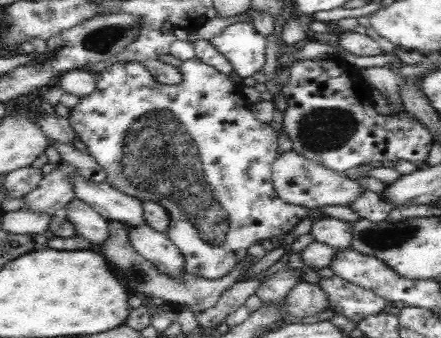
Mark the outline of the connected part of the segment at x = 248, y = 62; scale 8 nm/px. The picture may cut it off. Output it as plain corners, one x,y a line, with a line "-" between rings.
251,21
230,24
208,41
219,54
226,56
233,65
234,73
245,81
250,81
253,74
261,72
266,64
266,38
255,29

